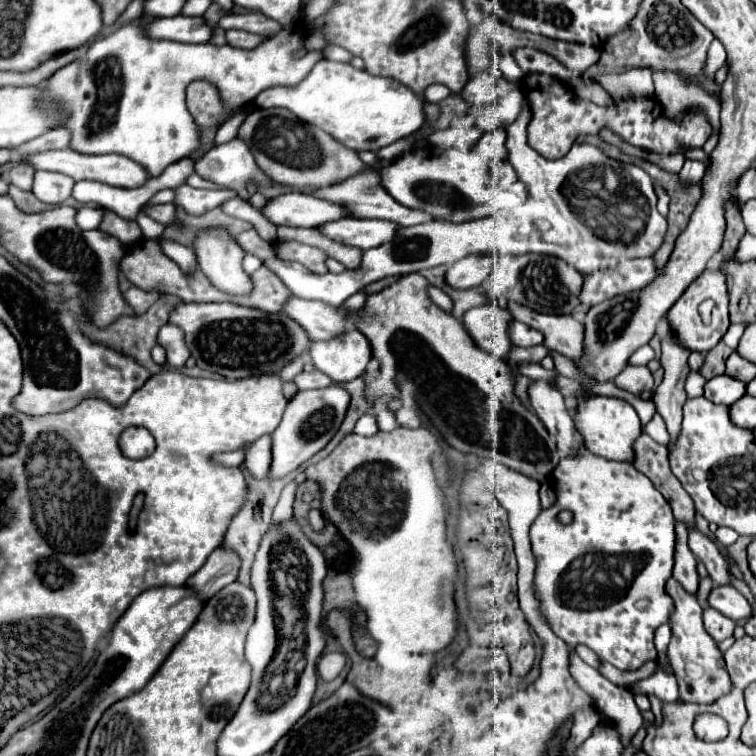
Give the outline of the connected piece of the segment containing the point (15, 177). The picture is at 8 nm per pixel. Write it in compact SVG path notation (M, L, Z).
M20 164L6 174L6 182L20 190L32 190L32 180L34 180L34 168L26 164Z

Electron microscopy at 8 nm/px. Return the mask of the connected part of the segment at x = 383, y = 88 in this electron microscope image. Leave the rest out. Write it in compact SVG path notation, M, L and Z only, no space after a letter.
M320 60L314 74L308 74L296 86L273 86L260 92L254 100L258 108L288 108L304 122L320 126L350 150L372 150L410 136L424 124L424 102L410 88L392 82L392 78L372 76L342 62Z

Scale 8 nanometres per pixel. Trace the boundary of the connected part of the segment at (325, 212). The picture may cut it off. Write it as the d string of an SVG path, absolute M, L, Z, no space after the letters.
M300 192L280 194L276 198L270 198L260 212L276 226L302 226L302 228L314 228L324 222L340 220L346 216L346 210L330 204L320 198L310 198Z

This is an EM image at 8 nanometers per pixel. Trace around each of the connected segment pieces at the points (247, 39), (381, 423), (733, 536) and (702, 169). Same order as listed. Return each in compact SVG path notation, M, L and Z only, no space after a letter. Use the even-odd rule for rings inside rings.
M228 30L226 40L228 40L228 44L238 46L238 48L256 48L256 44L260 44L264 38L256 36L256 34L248 34L244 30Z
M390 410L382 412L382 416L378 418L378 430L380 430L380 432L392 432L396 426L398 426L398 424L396 424L394 412L390 412Z
M718 528L716 530L716 538L724 544L724 546L730 546L738 540L738 534L732 530L732 528Z
M686 160L684 168L680 170L678 178L682 184L690 186L690 184L700 184L702 178L706 174L706 164L704 162L696 162L696 160Z

